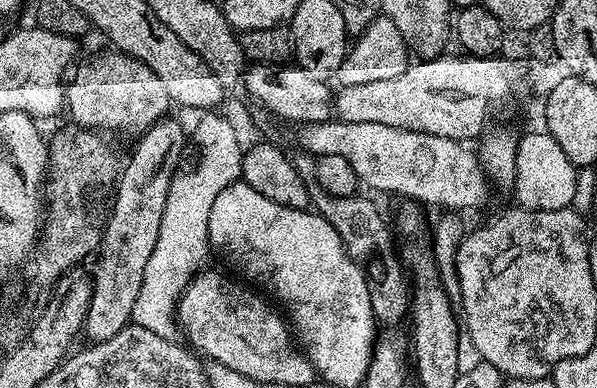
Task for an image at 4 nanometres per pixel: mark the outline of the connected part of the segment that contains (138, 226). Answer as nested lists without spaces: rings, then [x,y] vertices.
[[[172,119],[158,121],[135,141],[136,149],[115,181],[116,201],[112,204],[108,225],[103,225],[95,257],[96,272],[94,268],[91,273],[92,301],[83,326],[89,341],[110,338],[131,321],[134,302],[138,302],[138,290],[142,290],[146,262],[150,262],[150,253],[158,243],[158,230],[162,227],[162,214],[166,210],[166,194],[178,172],[176,163],[180,160],[180,139],[186,136],[186,128],[184,132],[183,126]]]

